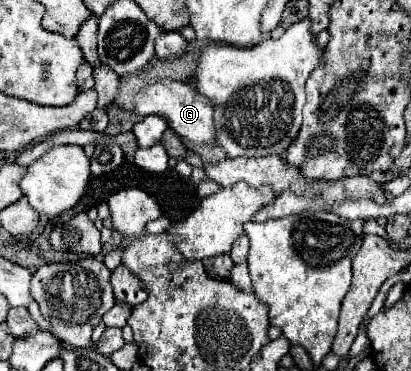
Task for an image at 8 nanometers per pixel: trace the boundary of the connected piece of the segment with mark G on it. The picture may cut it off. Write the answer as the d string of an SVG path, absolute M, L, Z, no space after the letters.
M151 80L133 102L133 112L141 116L149 116L151 112L161 112L161 116L169 116L169 128L175 130L181 138L191 140L193 144L213 144L215 142L215 126L213 126L213 104L207 96L195 90L189 82L175 82L175 80Z

